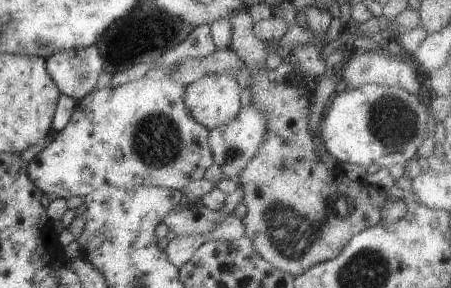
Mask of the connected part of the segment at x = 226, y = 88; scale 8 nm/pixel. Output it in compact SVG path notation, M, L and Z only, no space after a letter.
M233 73L210 74L185 86L183 104L191 118L209 131L213 127L228 123L239 113L241 107L239 97L241 97L241 87L237 84Z

